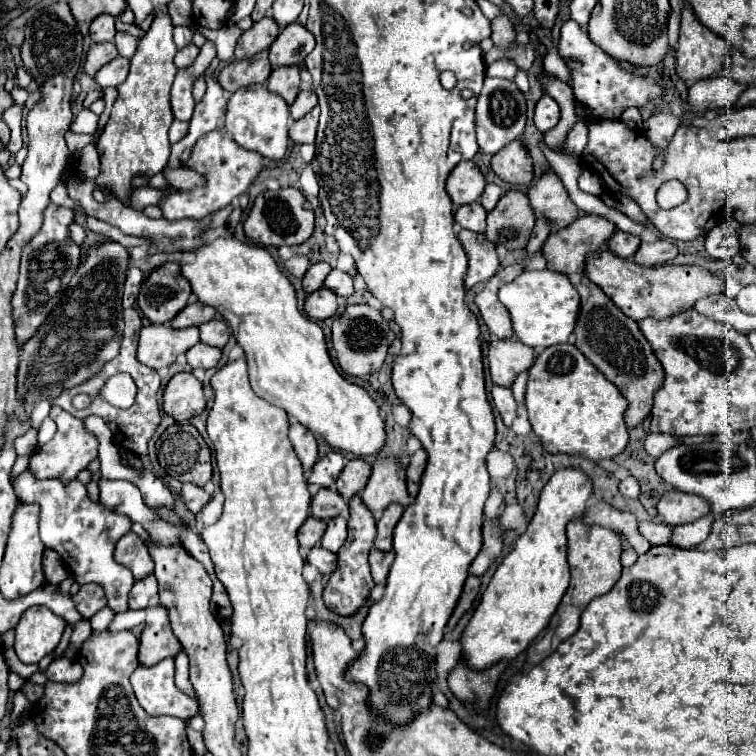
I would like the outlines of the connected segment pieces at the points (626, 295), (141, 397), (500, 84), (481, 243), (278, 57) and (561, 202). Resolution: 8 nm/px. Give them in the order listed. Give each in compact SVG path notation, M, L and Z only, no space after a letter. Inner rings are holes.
M609 250L593 254L587 260L587 276L593 280L611 300L615 306L621 308L621 312L635 322L645 318L663 320L669 318L681 310L693 308L693 304L699 298L705 298L713 292L725 292L725 278L711 274L699 266L653 266L645 268L627 260L621 260L619 256L613 256Z
M133 308L125 310L125 336L123 336L123 344L121 344L119 356L113 358L109 364L105 364L105 368L103 368L97 376L93 376L91 380L87 380L85 384L77 386L77 388L71 388L69 392L63 392L63 394L61 394L57 400L53 400L51 404L53 404L53 406L61 406L63 410L67 410L69 414L79 416L79 418L87 418L87 416L91 416L91 414L101 416L101 418L107 422L107 426L111 428L113 440L115 440L115 444L117 444L121 450L133 452L135 456L145 456L145 454L147 454L147 444L149 444L151 436L155 434L157 426L161 424L161 412L159 412L159 406L157 406L157 390L159 390L159 386L161 386L161 378L159 378L159 374L157 374L153 368L141 364L141 362L137 360L137 356L135 356L137 340L139 340L139 330L141 330L141 318L139 318L137 310L133 310ZM119 372L131 374L131 378L133 378L135 384L137 384L135 404L133 404L131 408L127 408L127 410L119 410L119 408L111 406L109 402L105 402L105 400L99 396L99 390L101 390L101 386L105 384L105 380L111 378L113 374L119 374ZM81 392L93 396L93 404L87 406L87 408L83 408L83 410L75 410L73 404L71 404L71 400L73 400L75 394L81 394Z
M485 78L483 90L477 102L477 142L487 154L497 154L511 140L519 138L525 128L525 96L519 92L515 82L503 78Z
M461 230L459 240L469 258L469 268L465 276L467 288L473 288L479 282L487 282L493 274L499 272L501 264L493 242L489 242L483 234L469 232L469 230Z
M293 22L285 26L277 40L269 48L269 62L273 68L279 66L299 66L307 54L315 48L313 34L301 26L299 22Z
M545 172L537 184L527 192L531 200L531 208L537 214L549 216L549 220L563 228L579 216L579 208L571 202L563 182L557 178L555 172Z

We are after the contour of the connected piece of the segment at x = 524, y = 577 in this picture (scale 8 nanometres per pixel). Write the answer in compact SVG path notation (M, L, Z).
M561 468L543 486L537 512L531 518L527 532L517 538L515 548L495 570L479 606L463 630L461 656L469 668L485 670L499 660L517 658L549 624L569 586L565 528L571 520L585 514L587 498L591 496L593 482L579 468Z

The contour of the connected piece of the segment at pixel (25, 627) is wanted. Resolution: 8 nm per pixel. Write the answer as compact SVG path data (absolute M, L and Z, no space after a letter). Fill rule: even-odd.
M33 606L23 612L15 626L15 652L21 662L35 664L57 648L65 630L65 620L45 606Z

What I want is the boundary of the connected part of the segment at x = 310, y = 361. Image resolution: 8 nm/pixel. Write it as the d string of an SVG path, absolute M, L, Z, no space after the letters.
M217 238L195 250L197 258L191 264L183 264L181 270L193 286L193 294L199 302L213 306L223 320L233 328L235 340L243 346L247 364L249 364L249 380L253 392L267 400L273 406L283 408L291 418L303 424L313 434L321 436L331 448L339 452L349 452L357 458L377 456L385 446L385 420L379 412L375 400L367 394L365 388L351 384L345 380L337 368L333 366L323 330L309 318L305 318L297 308L295 288L289 278L279 270L271 254L257 244L239 242L235 238Z

